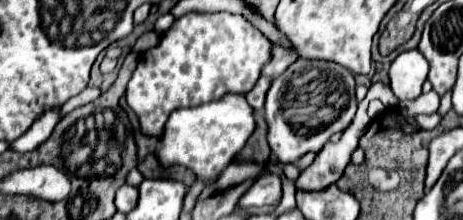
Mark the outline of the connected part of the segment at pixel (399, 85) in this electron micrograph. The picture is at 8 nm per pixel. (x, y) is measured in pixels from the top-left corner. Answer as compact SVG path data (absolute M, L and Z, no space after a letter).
M417 49L403 51L389 69L389 81L395 97L399 101L405 99L417 99L421 95L421 87L427 79L429 63Z

